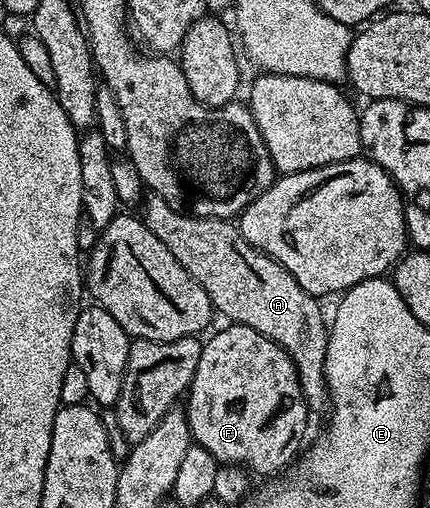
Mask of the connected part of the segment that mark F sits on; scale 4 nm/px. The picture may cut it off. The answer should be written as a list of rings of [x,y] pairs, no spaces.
[[[235,324],[225,327],[209,342],[205,341],[201,345],[198,368],[192,377],[192,385],[186,391],[186,413],[193,443],[206,448],[206,452],[210,452],[217,463],[243,466],[253,475],[272,474],[280,469],[283,471],[293,457],[291,446],[303,436],[310,420],[295,365],[290,355],[274,340],[262,336],[262,332]]]

